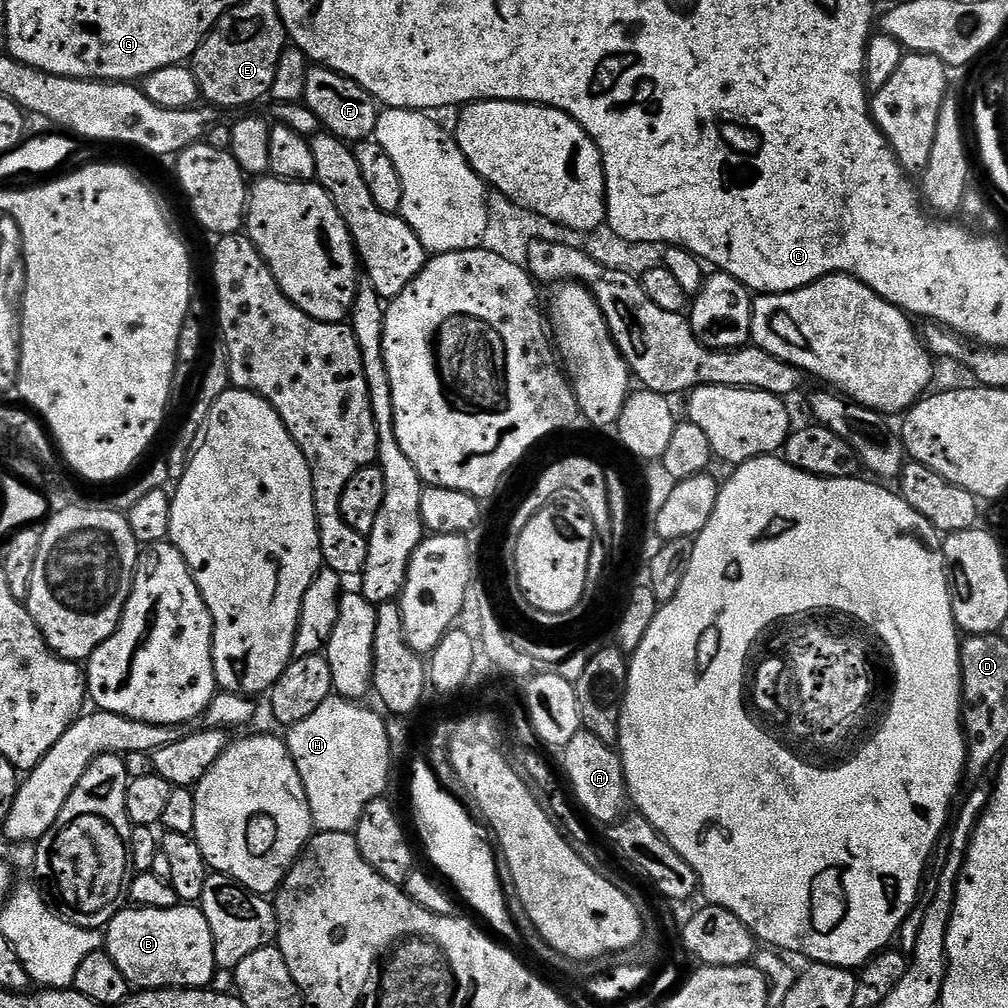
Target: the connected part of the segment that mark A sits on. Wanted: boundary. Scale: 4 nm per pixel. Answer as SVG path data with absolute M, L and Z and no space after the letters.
M581 730L574 734L574 738L570 738L570 742L562 749L562 756L564 756L565 772L563 772L563 775L566 777L566 780L566 775L568 775L568 780L572 783L570 792L574 797L575 803L581 809L584 807L594 819L601 820L604 826L611 826L620 820L626 812L626 809L624 809L624 800L626 804L626 789L624 786L624 767L620 761L619 751L613 745L602 742L602 738L594 738L594 734Z

